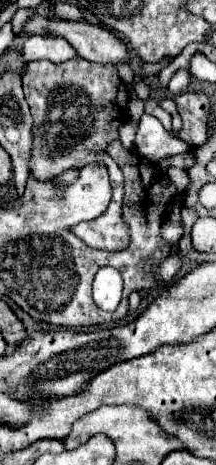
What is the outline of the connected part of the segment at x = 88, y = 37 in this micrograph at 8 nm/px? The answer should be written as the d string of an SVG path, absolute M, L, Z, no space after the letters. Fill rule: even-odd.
M33 16L29 18L25 24L23 24L23 30L19 36L59 36L59 38L65 38L77 52L81 58L89 60L89 62L97 62L97 64L117 64L117 62L127 62L129 60L129 52L125 48L125 44L115 36L111 34L107 28L101 28L101 26L93 26L93 24L87 24L83 20L59 20L59 18L49 18L49 16Z

